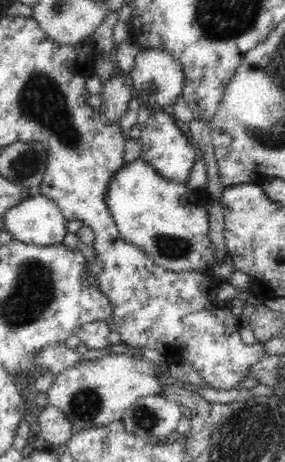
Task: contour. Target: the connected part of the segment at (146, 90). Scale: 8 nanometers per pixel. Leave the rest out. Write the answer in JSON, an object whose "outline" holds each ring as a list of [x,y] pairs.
{"outline":[[[141,49],[129,74],[149,106],[173,106],[184,88],[182,63],[167,50]]]}

